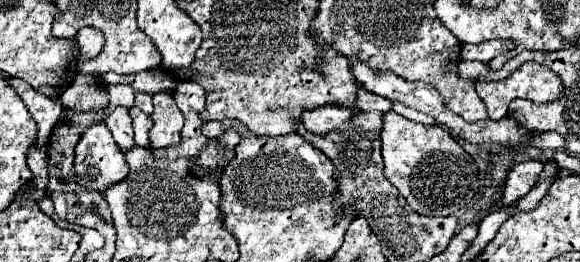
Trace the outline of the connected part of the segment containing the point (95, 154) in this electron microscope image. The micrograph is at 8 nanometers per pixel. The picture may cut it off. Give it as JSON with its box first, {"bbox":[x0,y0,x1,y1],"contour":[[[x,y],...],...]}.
{"bbox":[74,121,128,193],"contour":[[[98,121],[88,129],[84,129],[76,145],[74,167],[78,183],[88,189],[96,189],[100,193],[108,185],[118,183],[128,175],[124,153],[122,149],[118,149],[104,121]]]}

